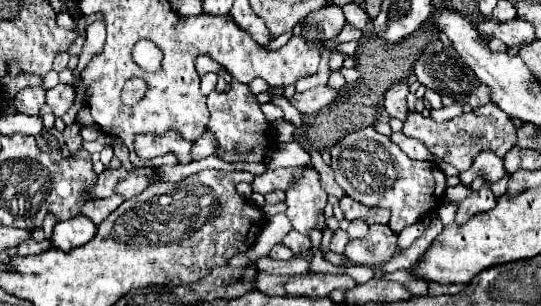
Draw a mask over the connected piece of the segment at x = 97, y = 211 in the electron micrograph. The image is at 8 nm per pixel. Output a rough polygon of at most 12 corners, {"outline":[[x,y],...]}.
{"outline":[[115,194],[95,200],[83,214],[101,224],[125,198]]}

